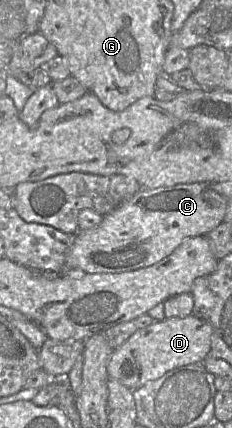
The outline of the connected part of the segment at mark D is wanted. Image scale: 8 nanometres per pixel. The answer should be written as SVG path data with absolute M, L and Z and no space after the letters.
M193 314L183 318L173 317L156 321L137 330L112 352L107 363L107 373L132 391L136 390L175 368L203 363L211 351L212 334L211 325Z

